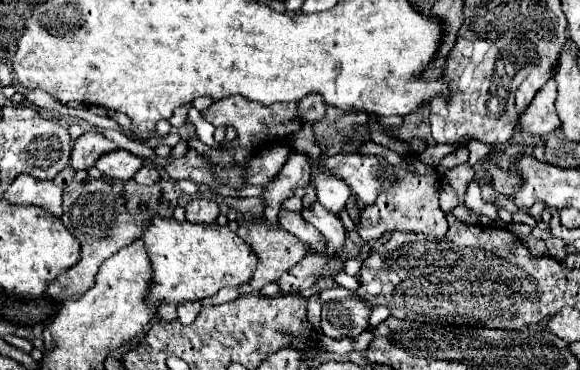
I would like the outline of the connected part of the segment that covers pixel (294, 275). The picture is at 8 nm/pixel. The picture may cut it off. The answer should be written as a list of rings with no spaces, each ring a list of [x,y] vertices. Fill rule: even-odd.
[[[310,252],[292,270],[282,274],[278,284],[280,284],[280,290],[284,294],[288,294],[288,292],[304,292],[310,286],[314,286],[314,282],[320,276],[334,276],[340,270],[344,270],[344,256],[330,258],[330,254],[314,254],[314,252]]]

